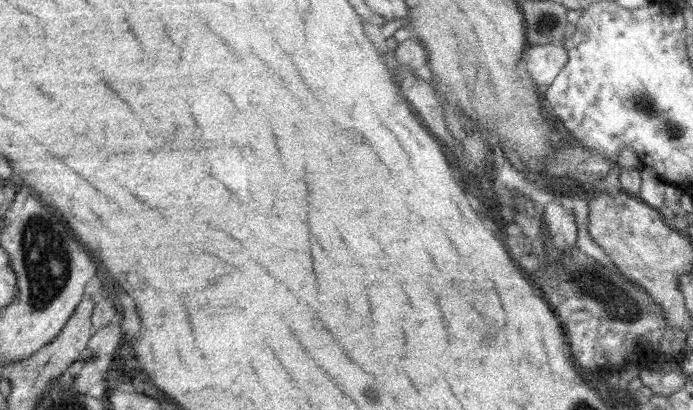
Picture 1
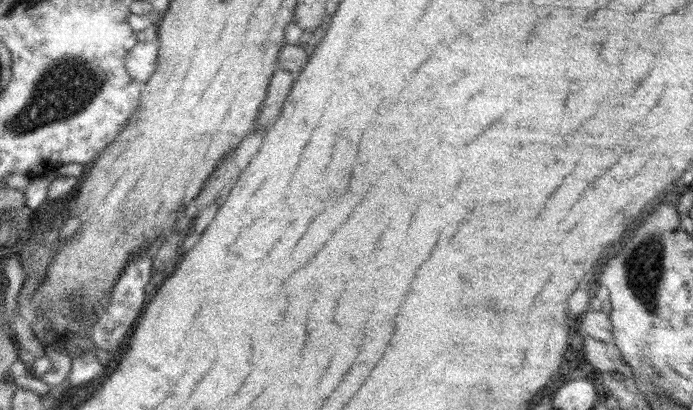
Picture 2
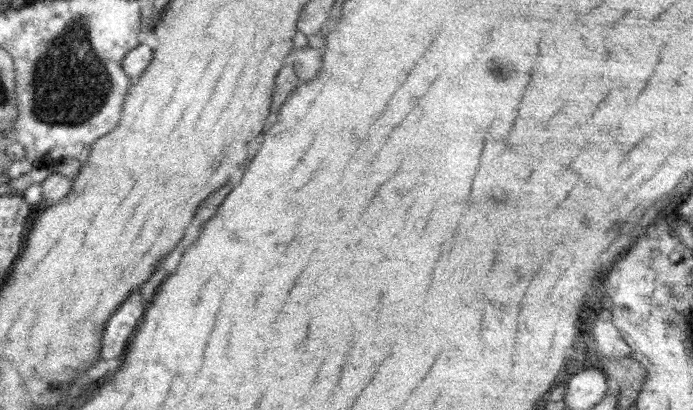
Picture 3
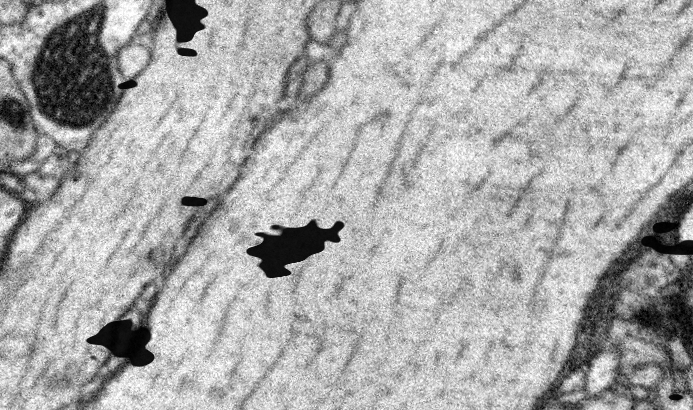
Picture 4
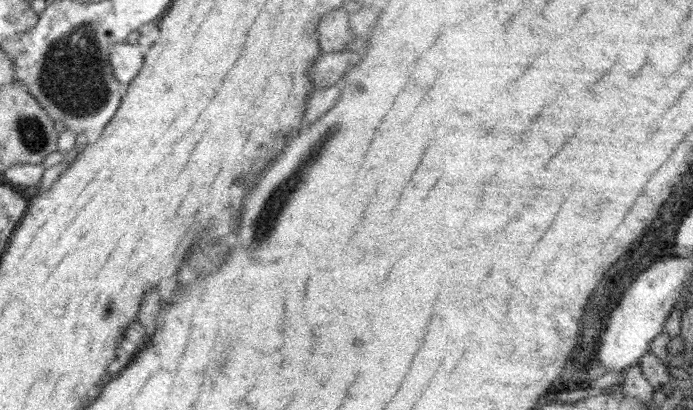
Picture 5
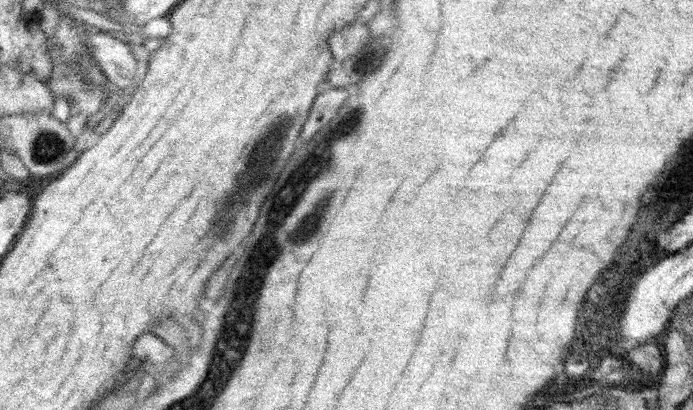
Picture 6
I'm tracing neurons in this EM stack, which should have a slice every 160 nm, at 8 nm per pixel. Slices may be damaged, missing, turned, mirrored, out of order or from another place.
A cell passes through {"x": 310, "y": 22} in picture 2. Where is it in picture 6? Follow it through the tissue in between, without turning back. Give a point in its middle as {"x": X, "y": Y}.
{"x": 349, "y": 41}

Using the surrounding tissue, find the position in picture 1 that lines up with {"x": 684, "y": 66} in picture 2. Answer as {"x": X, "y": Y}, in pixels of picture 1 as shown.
{"x": 8, "y": 66}

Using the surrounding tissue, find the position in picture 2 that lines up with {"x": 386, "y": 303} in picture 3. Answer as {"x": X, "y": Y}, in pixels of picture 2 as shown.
{"x": 386, "y": 303}

